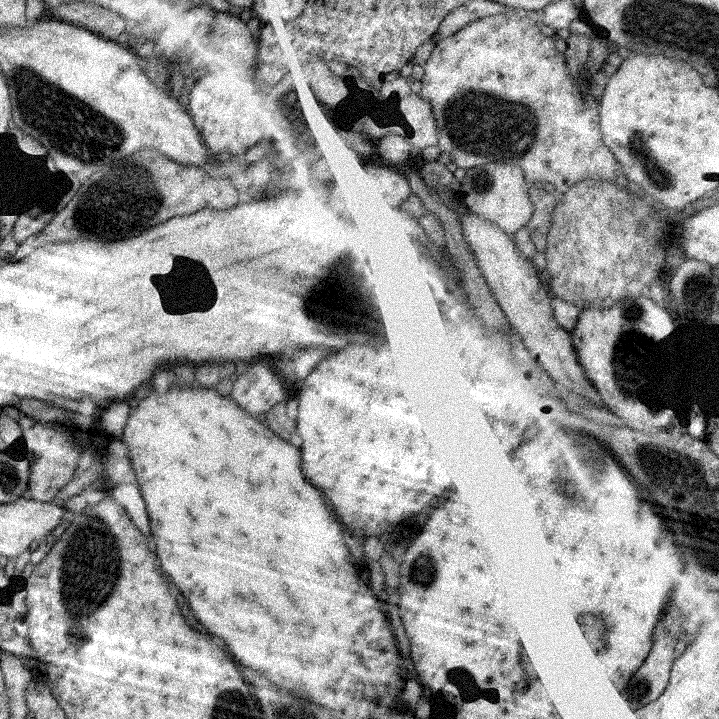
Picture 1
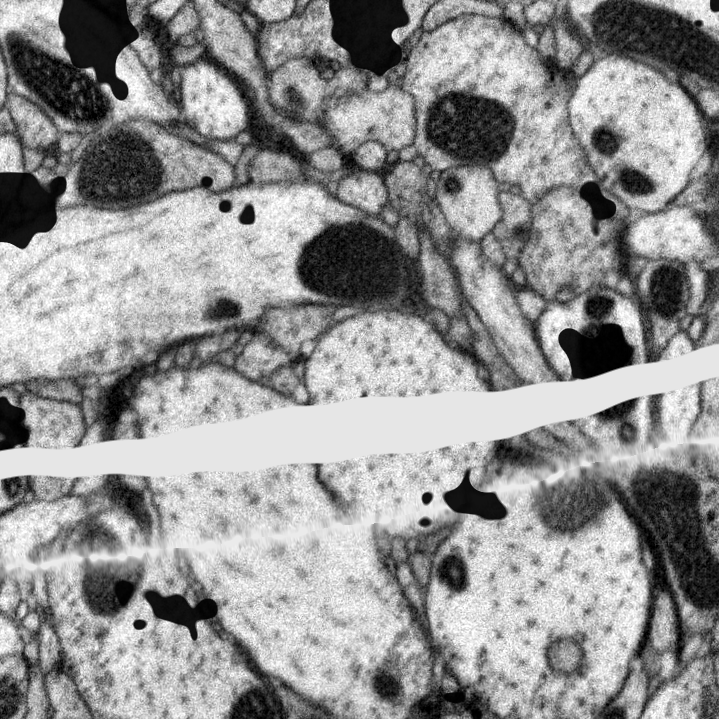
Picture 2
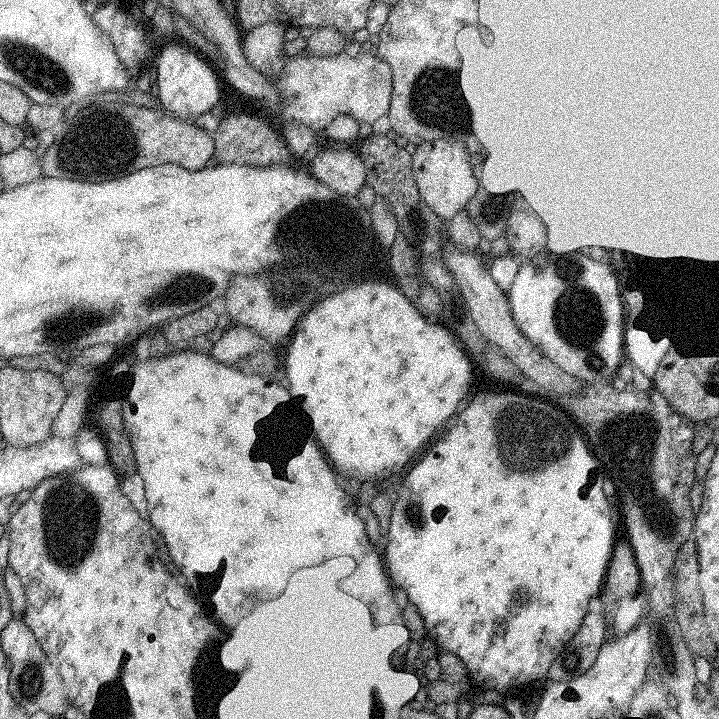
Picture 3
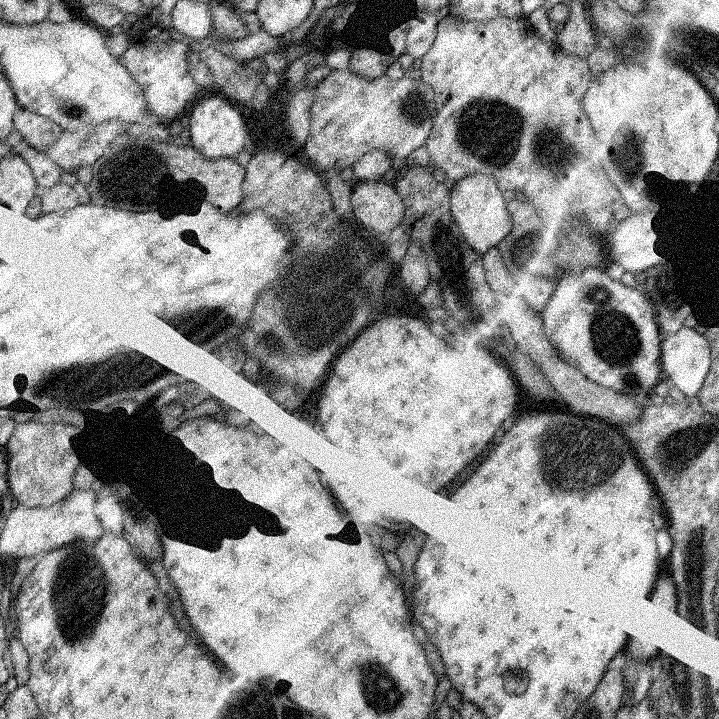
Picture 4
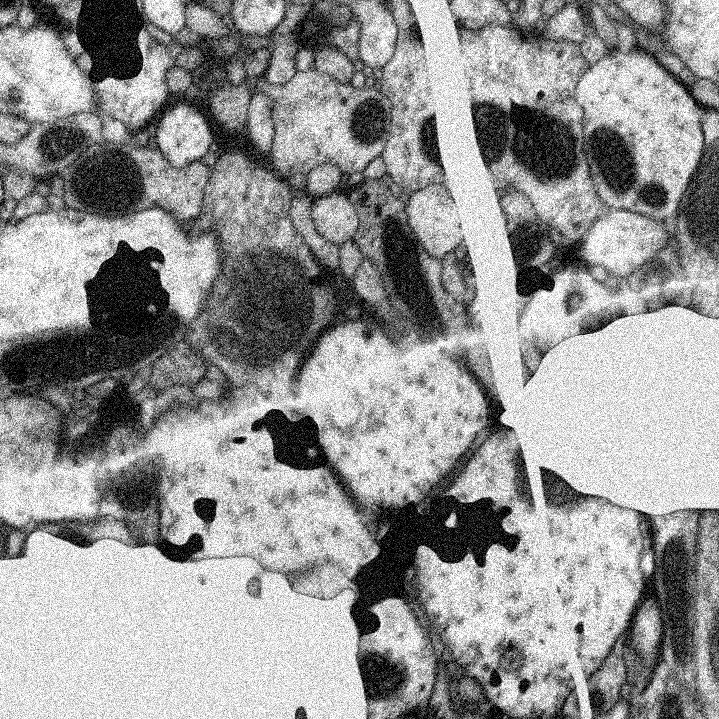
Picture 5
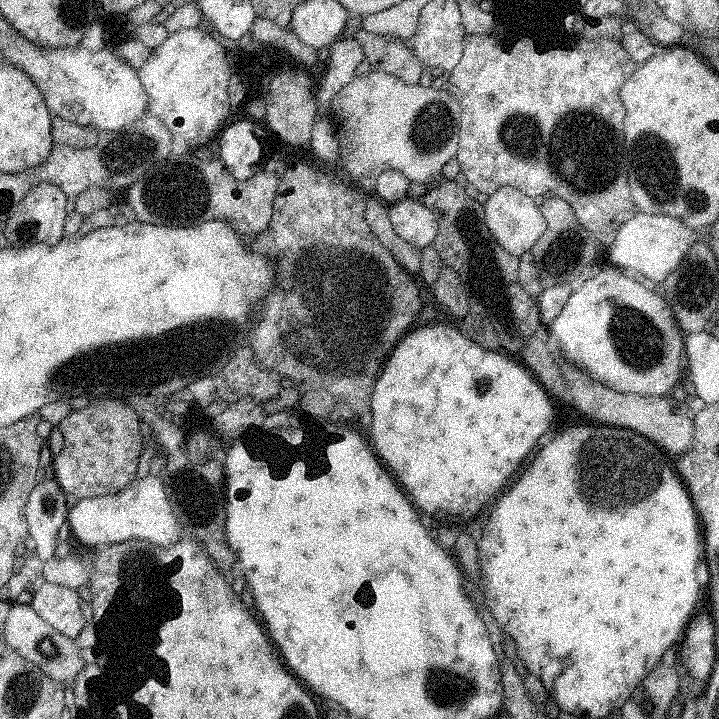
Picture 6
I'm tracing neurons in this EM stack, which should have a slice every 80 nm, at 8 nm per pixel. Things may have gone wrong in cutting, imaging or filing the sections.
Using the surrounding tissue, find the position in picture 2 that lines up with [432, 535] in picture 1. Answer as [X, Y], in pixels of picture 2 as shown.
[462, 535]

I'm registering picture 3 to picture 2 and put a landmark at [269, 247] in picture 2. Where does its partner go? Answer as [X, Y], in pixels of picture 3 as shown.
[248, 220]

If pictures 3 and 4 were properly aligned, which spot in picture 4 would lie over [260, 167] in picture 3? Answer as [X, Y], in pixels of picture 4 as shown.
[296, 202]

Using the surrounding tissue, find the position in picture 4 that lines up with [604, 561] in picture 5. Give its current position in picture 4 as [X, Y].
[619, 549]

